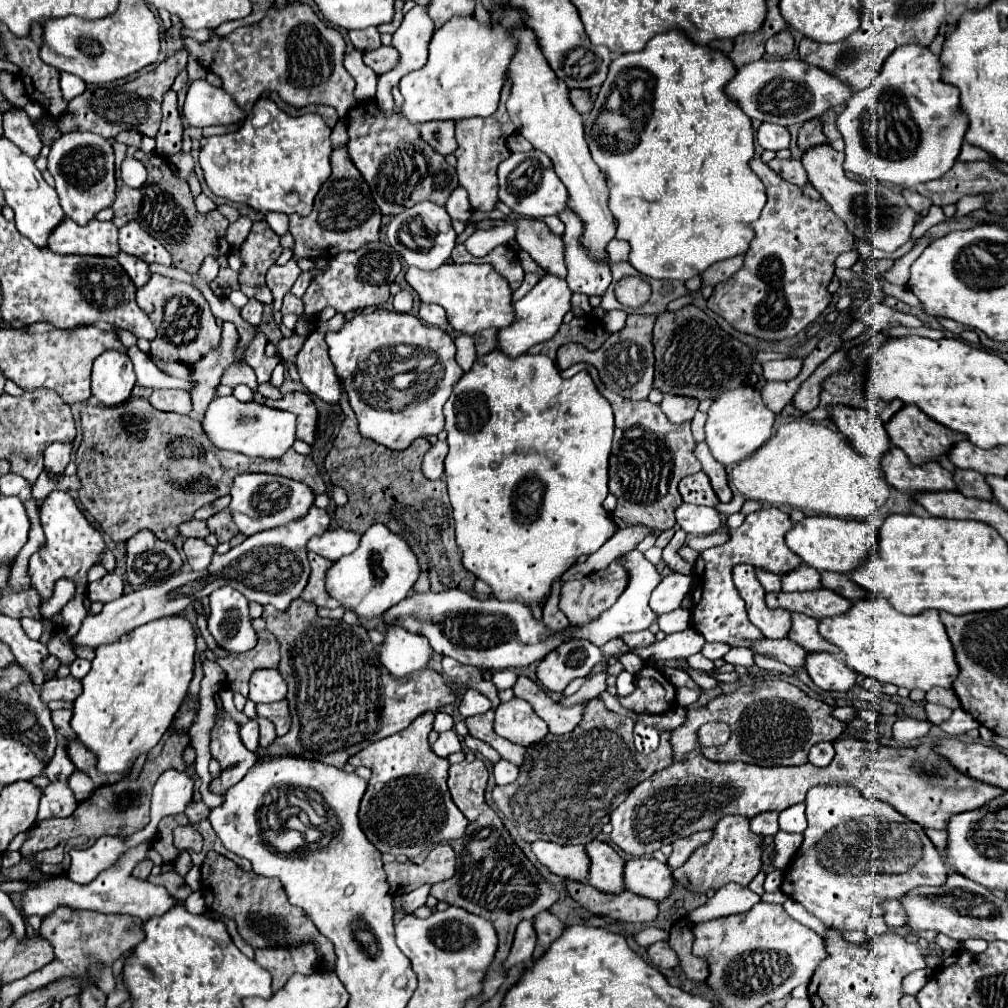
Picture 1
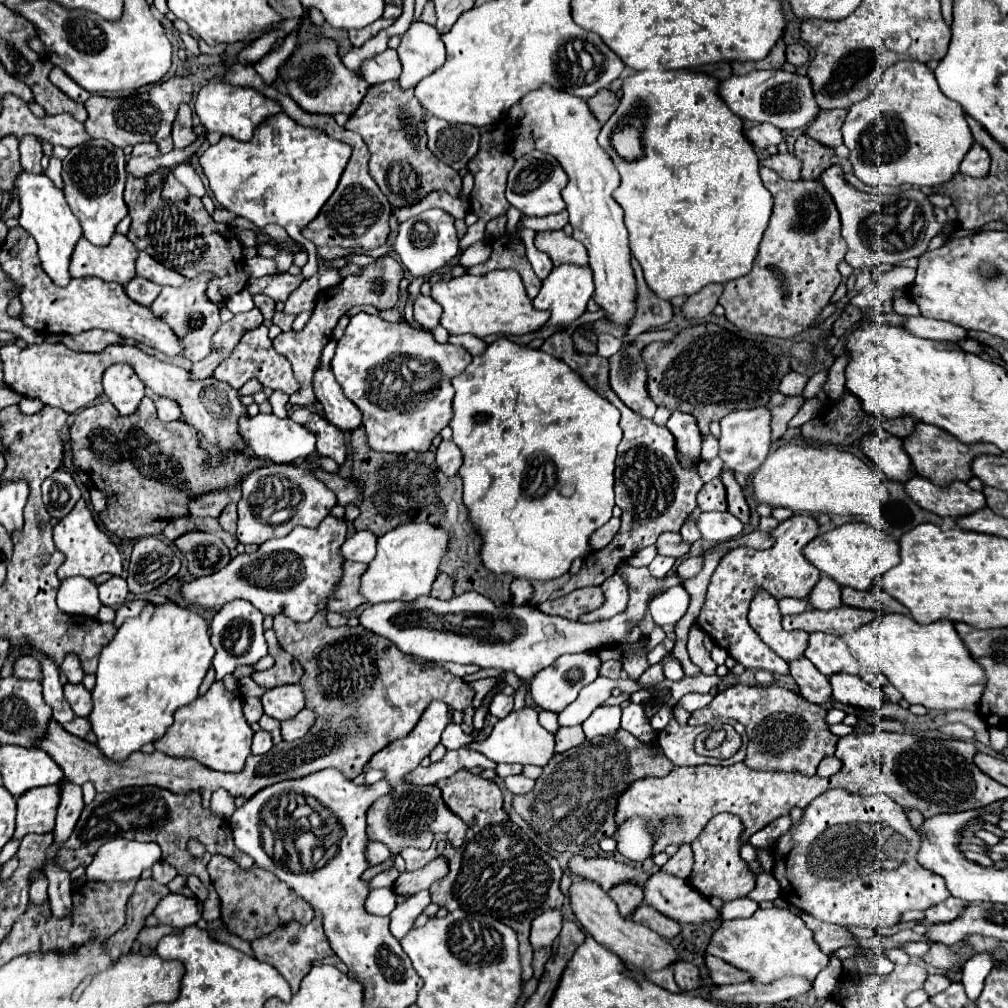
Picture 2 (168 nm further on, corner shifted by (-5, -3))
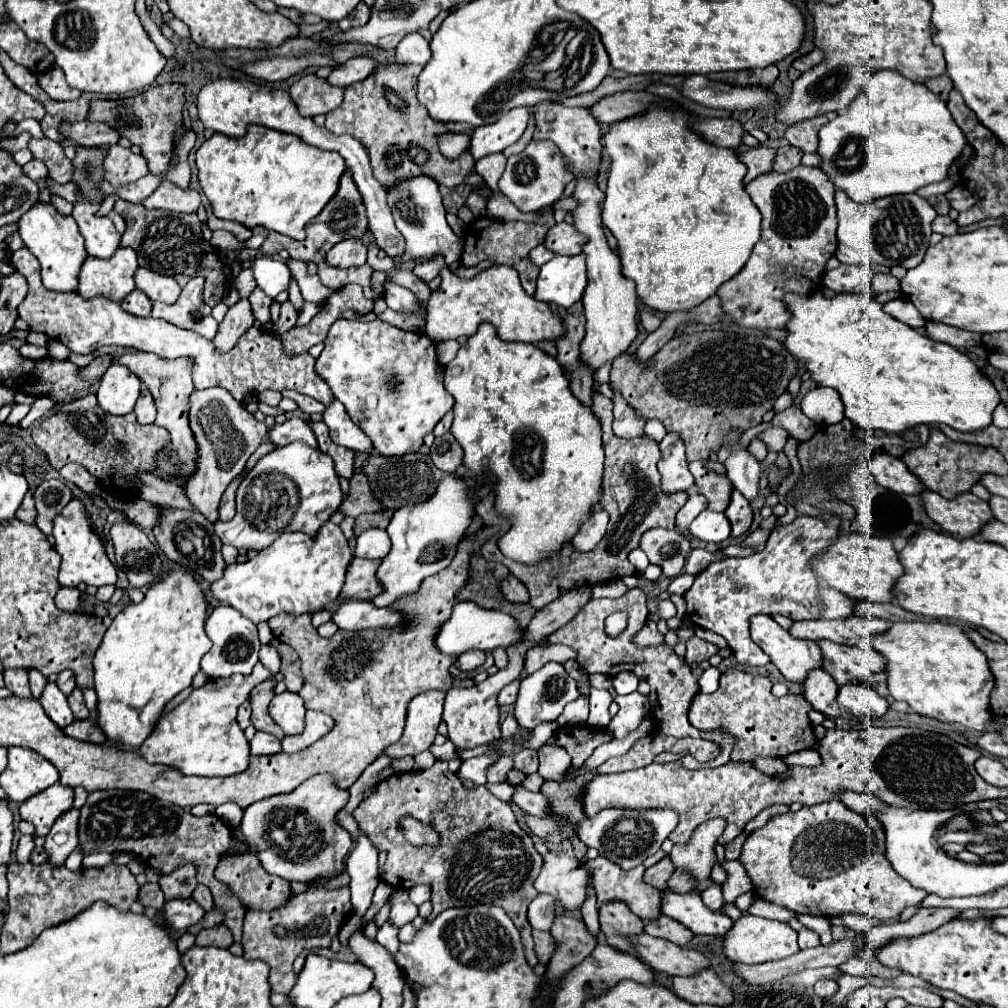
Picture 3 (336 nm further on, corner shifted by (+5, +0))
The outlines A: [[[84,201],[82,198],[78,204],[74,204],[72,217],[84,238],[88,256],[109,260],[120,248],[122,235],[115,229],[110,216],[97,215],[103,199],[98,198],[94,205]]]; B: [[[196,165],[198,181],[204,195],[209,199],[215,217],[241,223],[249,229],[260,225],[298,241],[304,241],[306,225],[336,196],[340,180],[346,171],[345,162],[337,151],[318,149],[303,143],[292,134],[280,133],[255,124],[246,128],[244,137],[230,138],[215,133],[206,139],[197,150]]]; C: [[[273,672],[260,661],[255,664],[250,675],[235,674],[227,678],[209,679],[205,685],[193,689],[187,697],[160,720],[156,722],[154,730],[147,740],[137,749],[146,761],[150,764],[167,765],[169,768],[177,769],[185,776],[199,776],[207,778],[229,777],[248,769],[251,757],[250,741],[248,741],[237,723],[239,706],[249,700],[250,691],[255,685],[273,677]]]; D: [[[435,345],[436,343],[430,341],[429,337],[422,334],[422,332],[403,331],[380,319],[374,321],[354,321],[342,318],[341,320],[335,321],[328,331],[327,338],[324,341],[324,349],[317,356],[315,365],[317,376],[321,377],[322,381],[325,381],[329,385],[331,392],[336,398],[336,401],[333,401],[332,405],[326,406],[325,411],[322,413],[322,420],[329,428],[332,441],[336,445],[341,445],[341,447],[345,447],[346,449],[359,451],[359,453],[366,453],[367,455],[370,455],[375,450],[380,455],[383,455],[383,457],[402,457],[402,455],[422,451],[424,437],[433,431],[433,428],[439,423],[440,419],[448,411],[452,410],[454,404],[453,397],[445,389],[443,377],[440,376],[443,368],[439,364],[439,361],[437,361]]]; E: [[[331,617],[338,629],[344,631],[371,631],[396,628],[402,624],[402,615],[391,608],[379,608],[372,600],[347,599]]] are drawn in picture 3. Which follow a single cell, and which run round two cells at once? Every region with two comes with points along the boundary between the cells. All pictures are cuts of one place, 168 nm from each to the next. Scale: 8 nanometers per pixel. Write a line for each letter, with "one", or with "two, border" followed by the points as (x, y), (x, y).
A: one
B: one
C: one
D: two, border (336, 400), (344, 406), (348, 416), (370, 440), (374, 449)
E: one

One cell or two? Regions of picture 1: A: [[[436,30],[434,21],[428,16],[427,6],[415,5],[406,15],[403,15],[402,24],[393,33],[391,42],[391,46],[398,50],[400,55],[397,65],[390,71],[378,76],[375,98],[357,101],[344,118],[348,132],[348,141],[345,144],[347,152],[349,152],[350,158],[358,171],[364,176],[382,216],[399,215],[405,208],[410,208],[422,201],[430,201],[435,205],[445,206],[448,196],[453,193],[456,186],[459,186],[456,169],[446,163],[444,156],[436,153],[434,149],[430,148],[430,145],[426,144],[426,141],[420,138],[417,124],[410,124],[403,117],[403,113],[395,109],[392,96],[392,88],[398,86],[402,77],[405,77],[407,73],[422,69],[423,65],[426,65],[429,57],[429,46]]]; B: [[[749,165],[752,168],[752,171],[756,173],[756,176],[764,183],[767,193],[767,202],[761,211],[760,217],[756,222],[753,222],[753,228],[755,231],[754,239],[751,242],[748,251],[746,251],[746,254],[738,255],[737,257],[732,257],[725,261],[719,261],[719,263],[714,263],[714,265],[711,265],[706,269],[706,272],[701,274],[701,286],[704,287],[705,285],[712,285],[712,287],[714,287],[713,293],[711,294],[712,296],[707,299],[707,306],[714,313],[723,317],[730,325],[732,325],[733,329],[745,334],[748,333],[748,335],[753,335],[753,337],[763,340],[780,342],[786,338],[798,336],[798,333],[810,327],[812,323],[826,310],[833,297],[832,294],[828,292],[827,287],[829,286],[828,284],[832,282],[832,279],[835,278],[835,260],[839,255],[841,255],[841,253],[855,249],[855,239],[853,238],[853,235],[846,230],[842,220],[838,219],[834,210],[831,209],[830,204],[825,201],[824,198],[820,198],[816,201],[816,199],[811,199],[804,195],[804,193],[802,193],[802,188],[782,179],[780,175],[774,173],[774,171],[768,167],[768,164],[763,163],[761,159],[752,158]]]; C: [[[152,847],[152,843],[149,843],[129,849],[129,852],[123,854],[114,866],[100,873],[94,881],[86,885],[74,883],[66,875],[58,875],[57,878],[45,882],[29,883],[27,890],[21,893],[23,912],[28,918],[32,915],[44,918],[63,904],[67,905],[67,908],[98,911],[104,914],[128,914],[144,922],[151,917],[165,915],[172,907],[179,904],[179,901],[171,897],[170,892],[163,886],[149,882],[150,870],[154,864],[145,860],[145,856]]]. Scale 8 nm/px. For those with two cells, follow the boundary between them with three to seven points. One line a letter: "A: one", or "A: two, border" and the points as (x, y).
A: two, border (375, 98), (376, 104), (384, 112), (388, 113), (395, 109)
B: two, border (745, 254), (739, 269), (728, 279), (714, 287)
C: two, border (144, 860), (140, 860), (131, 869), (130, 873), (138, 878), (148, 880)

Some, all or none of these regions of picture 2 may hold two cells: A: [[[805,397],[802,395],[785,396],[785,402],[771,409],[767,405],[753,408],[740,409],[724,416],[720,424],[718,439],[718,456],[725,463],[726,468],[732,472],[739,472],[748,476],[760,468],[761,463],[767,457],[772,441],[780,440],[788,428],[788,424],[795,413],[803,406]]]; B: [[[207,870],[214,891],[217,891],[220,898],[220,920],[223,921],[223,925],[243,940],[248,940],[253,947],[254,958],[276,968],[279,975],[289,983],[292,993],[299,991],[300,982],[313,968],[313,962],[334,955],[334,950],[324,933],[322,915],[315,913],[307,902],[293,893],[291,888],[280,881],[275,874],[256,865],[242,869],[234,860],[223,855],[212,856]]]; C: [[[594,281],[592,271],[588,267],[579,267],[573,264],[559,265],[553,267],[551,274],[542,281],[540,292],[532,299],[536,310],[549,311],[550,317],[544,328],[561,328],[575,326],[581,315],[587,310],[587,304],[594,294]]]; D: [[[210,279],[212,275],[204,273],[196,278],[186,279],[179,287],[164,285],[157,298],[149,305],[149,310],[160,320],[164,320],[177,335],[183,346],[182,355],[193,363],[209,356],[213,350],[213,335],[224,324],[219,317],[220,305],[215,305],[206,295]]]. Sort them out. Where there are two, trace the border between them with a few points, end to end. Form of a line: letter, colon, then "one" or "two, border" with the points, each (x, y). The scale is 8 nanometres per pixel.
A: two, border (770, 409), (771, 425), (772, 440)
B: two, border (316, 913), (308, 923), (290, 922), (278, 926), (268, 934), (256, 937), (250, 943)
C: one
D: one

